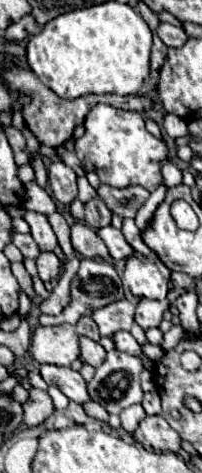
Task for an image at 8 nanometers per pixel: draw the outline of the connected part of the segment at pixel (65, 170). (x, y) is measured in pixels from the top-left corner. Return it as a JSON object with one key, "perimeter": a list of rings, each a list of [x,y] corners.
{"perimeter":[[[53,161],[49,167],[49,187],[51,195],[59,205],[69,205],[77,197],[77,175],[63,163],[63,161]]]}

